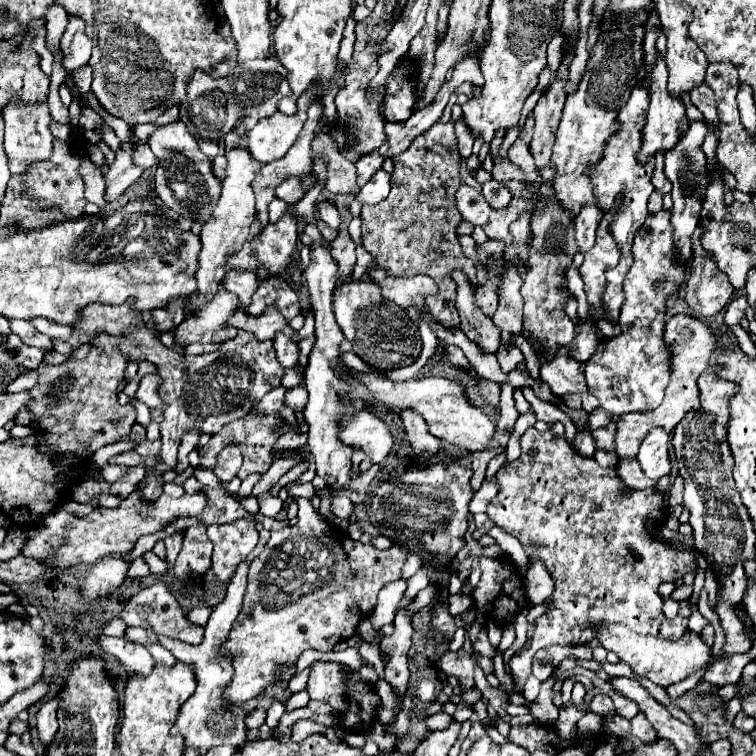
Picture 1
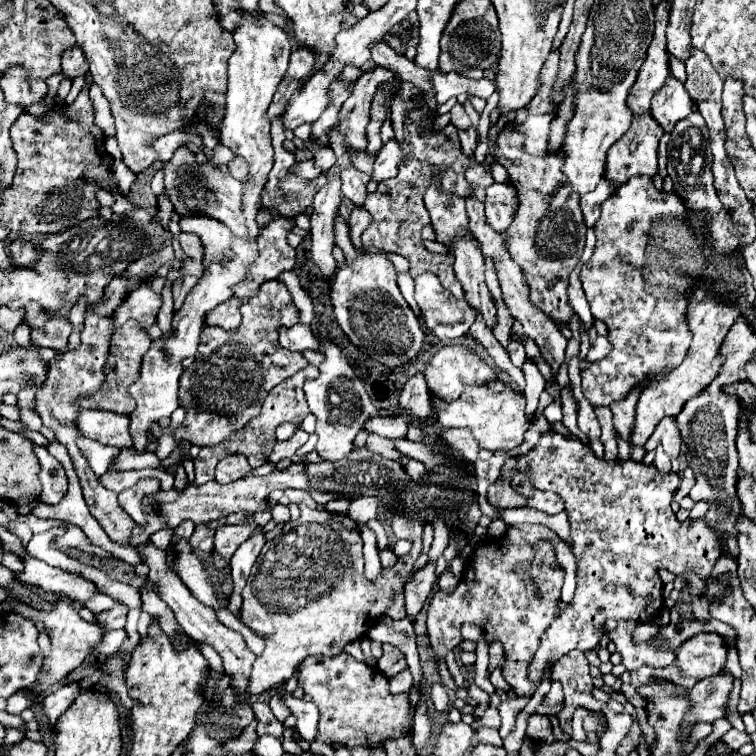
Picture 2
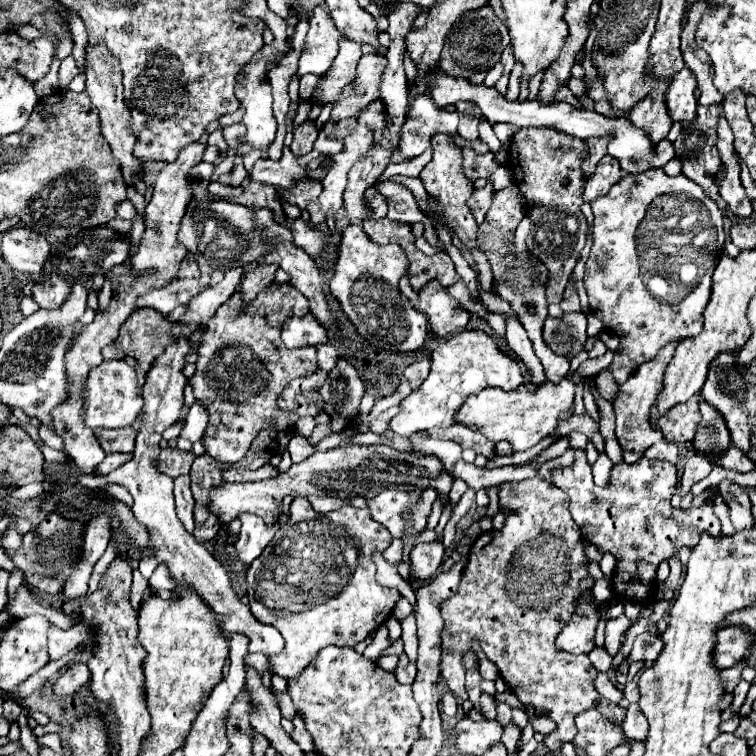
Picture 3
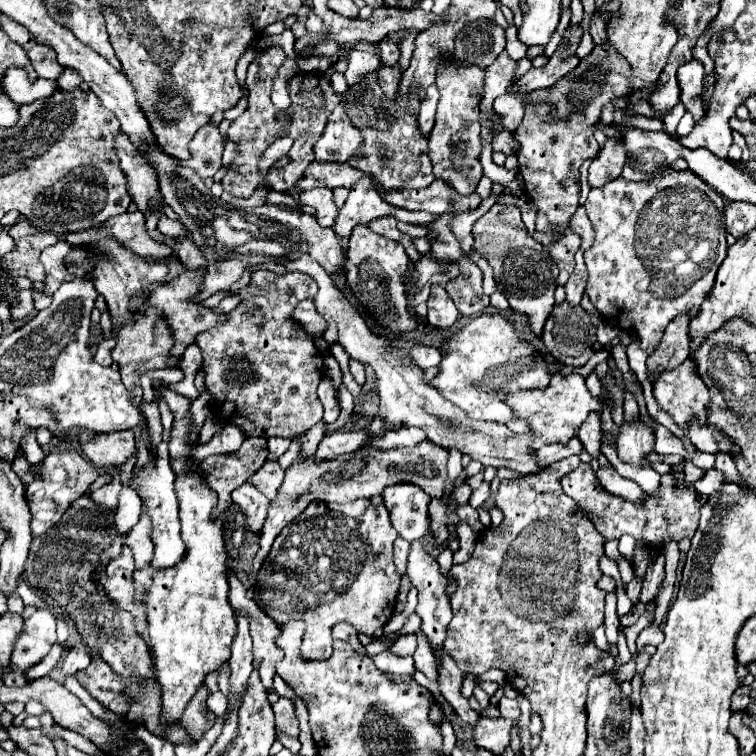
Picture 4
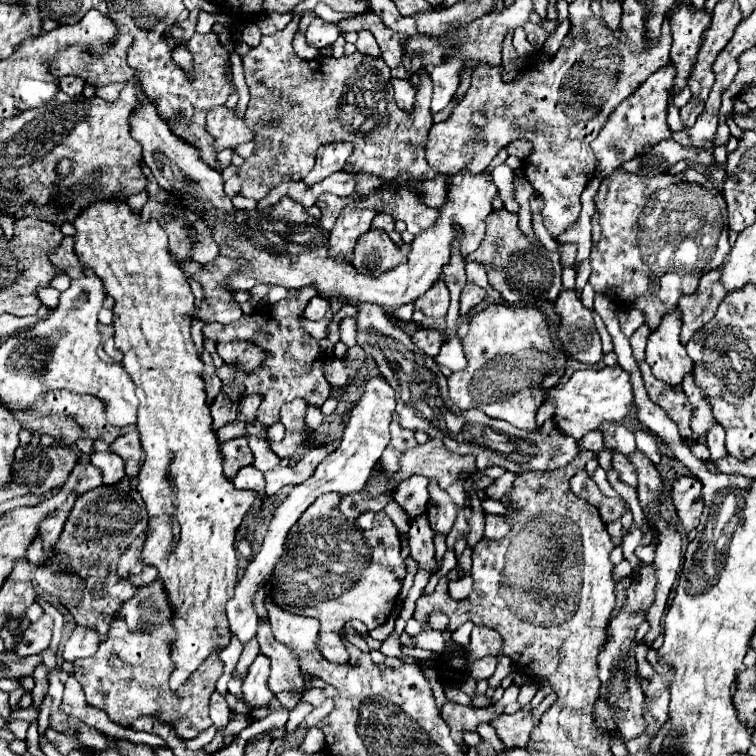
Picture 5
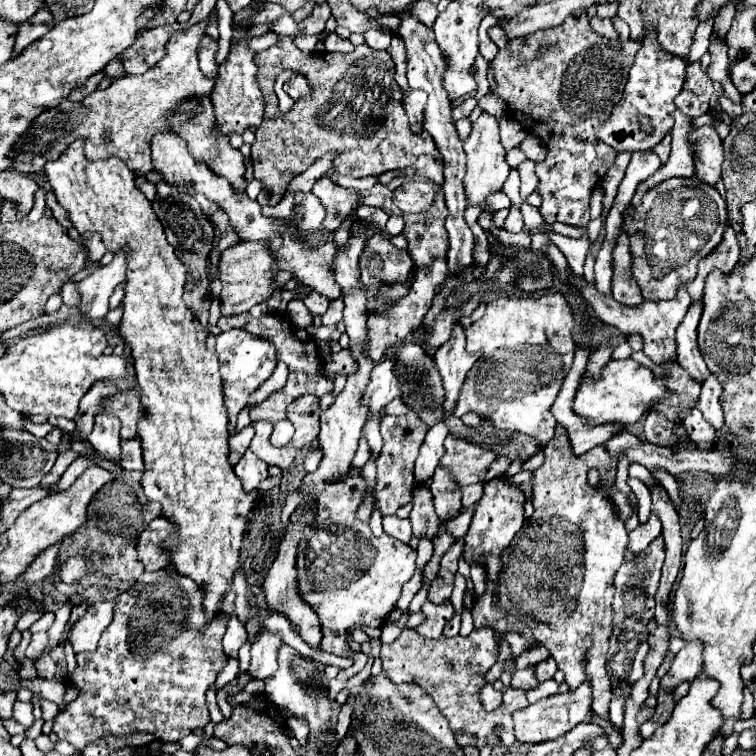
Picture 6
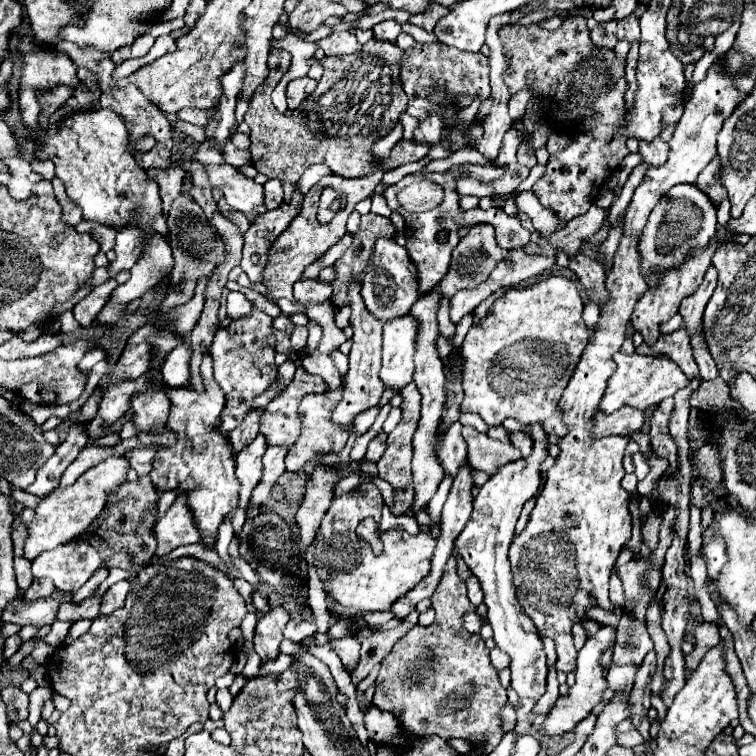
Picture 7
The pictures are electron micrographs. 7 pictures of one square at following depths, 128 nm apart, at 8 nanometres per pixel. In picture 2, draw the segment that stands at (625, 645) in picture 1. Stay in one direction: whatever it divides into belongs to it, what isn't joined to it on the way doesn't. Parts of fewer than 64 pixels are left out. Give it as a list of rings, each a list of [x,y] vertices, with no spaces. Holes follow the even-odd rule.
[[[698,634],[680,646],[676,664],[684,676],[696,680],[724,670],[728,656],[728,640],[720,634]]]

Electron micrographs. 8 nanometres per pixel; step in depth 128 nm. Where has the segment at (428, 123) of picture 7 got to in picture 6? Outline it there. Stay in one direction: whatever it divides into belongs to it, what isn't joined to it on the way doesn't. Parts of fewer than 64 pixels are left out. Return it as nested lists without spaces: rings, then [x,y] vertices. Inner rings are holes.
[[[412,90],[412,92],[404,92],[402,96],[406,114],[410,118],[410,128],[414,134],[422,134],[424,132],[424,108],[426,108],[426,96],[420,90]]]

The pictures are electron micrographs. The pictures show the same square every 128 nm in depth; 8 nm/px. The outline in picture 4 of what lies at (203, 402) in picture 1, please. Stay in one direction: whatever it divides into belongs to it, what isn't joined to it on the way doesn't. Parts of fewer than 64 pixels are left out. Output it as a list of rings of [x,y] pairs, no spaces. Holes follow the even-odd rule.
[[[258,270],[252,272],[252,284],[264,286],[268,290],[266,296],[242,300],[232,312],[230,320],[224,324],[218,324],[206,332],[200,332],[196,336],[196,344],[202,348],[204,354],[204,370],[206,380],[204,384],[212,392],[212,396],[220,402],[232,402],[236,424],[244,430],[246,436],[282,436],[282,438],[294,438],[296,434],[304,432],[308,426],[312,428],[318,420],[322,420],[322,402],[318,400],[316,388],[320,380],[324,378],[324,360],[322,352],[314,346],[312,338],[292,320],[292,312],[298,306],[298,302],[316,296],[316,282],[310,280],[310,276],[302,276],[302,272],[288,272],[284,276],[278,276],[270,270]]]

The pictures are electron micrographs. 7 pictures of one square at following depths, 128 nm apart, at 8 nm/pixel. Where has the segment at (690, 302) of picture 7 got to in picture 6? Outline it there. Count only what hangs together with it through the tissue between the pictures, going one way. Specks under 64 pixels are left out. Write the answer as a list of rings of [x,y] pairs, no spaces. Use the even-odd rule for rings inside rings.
[[[702,300],[692,302],[682,324],[676,330],[676,344],[678,344],[678,362],[682,368],[690,372],[690,376],[698,382],[710,376],[702,352],[698,348],[698,324],[702,316]]]

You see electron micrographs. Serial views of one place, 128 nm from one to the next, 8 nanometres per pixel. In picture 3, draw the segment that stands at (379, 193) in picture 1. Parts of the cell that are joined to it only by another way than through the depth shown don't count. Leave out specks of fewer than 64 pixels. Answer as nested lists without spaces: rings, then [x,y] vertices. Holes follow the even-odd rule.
[[[424,94],[420,96],[410,108],[408,108],[408,114],[406,114],[406,122],[400,130],[400,144],[398,144],[398,150],[394,152],[392,156],[392,162],[404,162],[404,160],[410,160],[414,156],[420,156],[424,150],[430,148],[430,138],[436,134],[436,132],[448,132],[448,134],[454,134],[457,132],[459,124],[459,116],[456,110],[452,112],[438,112],[436,106],[434,106],[434,98],[430,94]]]

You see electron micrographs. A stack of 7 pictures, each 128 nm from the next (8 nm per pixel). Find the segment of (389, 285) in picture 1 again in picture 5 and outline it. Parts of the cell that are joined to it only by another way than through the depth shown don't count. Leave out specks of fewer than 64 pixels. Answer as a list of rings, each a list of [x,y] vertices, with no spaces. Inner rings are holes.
[[[438,280],[424,296],[420,296],[420,300],[414,302],[416,310],[422,310],[426,316],[438,318],[444,316],[448,310],[450,298],[448,298],[448,288],[444,284],[444,280]]]

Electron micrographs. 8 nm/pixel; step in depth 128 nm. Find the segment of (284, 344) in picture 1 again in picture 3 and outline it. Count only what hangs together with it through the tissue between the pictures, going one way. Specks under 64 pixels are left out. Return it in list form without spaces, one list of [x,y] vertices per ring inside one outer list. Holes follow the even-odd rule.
[[[308,312],[306,316],[292,316],[284,322],[282,326],[282,342],[288,348],[296,346],[316,346],[316,344],[326,344],[326,330],[318,324],[318,320]]]

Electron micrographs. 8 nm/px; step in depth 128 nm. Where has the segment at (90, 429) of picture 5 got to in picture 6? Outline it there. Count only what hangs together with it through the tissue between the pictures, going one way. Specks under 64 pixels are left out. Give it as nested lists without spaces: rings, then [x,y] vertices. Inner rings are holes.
[[[132,388],[132,392],[116,392],[104,402],[104,410],[122,420],[122,438],[138,438],[138,422],[144,416],[138,388]]]

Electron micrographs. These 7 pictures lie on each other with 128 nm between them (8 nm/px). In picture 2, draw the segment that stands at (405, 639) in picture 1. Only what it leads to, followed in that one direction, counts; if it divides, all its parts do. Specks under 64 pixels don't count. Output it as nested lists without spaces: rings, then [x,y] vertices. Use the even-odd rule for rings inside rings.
[[[428,562],[422,570],[414,572],[412,580],[404,588],[406,590],[407,618],[415,621],[434,582],[436,582],[436,562]],[[382,644],[383,656],[377,661],[377,668],[387,678],[396,676],[406,668],[406,659],[398,648]]]

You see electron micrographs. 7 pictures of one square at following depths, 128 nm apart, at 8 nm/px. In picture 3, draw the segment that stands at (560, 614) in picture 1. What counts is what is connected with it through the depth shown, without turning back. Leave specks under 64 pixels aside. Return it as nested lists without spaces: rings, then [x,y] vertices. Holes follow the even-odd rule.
[[[578,450],[578,452],[576,452],[576,460],[574,460],[572,466],[552,470],[552,484],[556,484],[560,490],[564,490],[564,492],[570,496],[570,500],[572,500],[572,518],[574,518],[576,524],[582,528],[584,538],[586,538],[588,542],[596,544],[602,552],[612,552],[612,554],[616,556],[616,572],[614,572],[614,578],[612,578],[612,580],[614,580],[614,584],[612,584],[612,592],[614,592],[614,596],[622,596],[622,600],[638,600],[640,604],[654,602],[654,578],[656,578],[656,568],[658,568],[658,564],[664,562],[664,560],[668,560],[668,558],[672,558],[672,556],[678,556],[678,550],[680,550],[682,546],[690,546],[690,548],[694,548],[694,546],[698,544],[700,532],[704,532],[704,530],[712,532],[714,536],[720,534],[720,520],[718,520],[718,516],[714,514],[714,508],[712,508],[712,516],[710,516],[710,506],[704,506],[704,504],[698,506],[698,508],[688,508],[688,510],[674,508],[674,506],[670,504],[670,498],[672,498],[672,494],[674,494],[674,490],[676,490],[676,466],[670,464],[670,462],[666,462],[666,460],[640,458],[636,464],[626,464],[626,462],[622,462],[622,464],[618,464],[618,466],[612,468],[610,486],[608,486],[608,488],[598,488],[598,486],[592,482],[592,470],[590,470],[590,464],[588,464],[588,460],[586,460],[586,454],[584,454],[582,450]],[[582,604],[556,638],[556,646],[570,654],[588,654],[594,648],[594,630],[598,620],[600,612],[596,604]],[[510,722],[508,726],[504,726],[504,736],[502,736],[502,742],[504,742],[504,746],[506,746],[508,754],[514,754],[518,738],[520,738],[520,730],[514,726],[514,722]]]

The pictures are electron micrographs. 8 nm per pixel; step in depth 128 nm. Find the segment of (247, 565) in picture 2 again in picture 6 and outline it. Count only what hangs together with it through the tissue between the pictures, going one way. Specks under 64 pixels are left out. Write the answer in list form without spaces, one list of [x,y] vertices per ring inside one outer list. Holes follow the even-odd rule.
[[[246,450],[240,462],[234,466],[236,476],[240,478],[242,487],[246,492],[255,489],[264,478],[268,478],[268,464],[254,456],[254,452]]]

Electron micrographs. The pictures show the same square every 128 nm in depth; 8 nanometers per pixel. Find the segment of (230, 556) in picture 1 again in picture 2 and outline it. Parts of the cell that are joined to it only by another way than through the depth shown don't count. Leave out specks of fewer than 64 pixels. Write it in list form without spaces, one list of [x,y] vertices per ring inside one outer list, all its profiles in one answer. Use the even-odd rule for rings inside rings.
[[[224,524],[216,530],[216,538],[214,538],[214,548],[216,552],[220,552],[226,560],[230,560],[230,556],[236,552],[236,548],[254,532],[258,532],[258,526],[248,526],[248,524]]]

